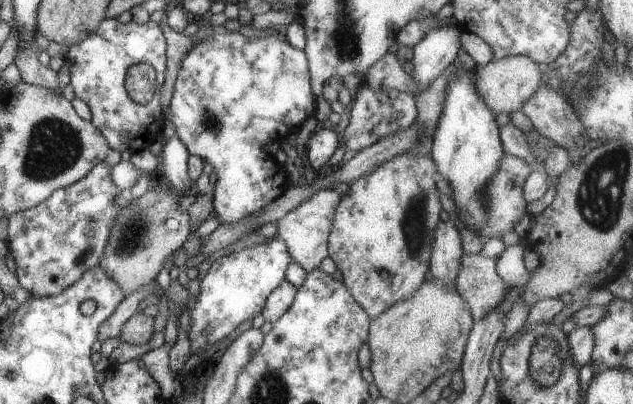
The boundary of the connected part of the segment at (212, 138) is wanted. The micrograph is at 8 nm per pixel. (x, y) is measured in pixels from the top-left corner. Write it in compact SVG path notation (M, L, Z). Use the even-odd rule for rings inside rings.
M221 25L214 26L214 33L204 39L202 43L196 43L184 57L182 61L177 63L178 71L176 71L176 79L174 79L174 87L172 97L170 99L170 121L174 125L175 134L177 138L184 144L189 155L194 155L203 159L204 162L210 163L213 172L216 174L216 182L213 189L213 211L212 216L220 224L228 225L228 223L239 222L240 219L247 218L248 215L256 215L258 211L262 211L268 203L272 203L272 200L281 193L284 193L283 186L280 186L280 177L282 176L283 165L278 164L274 157L268 155L263 149L262 145L268 143L268 141L282 141L290 134L297 133L302 126L302 122L309 116L314 115L316 103L315 97L312 95L312 89L310 89L310 74L308 71L308 62L303 50L297 50L291 47L286 38L278 33L270 33L270 35L264 35L264 37L247 38L237 31L228 31Z

